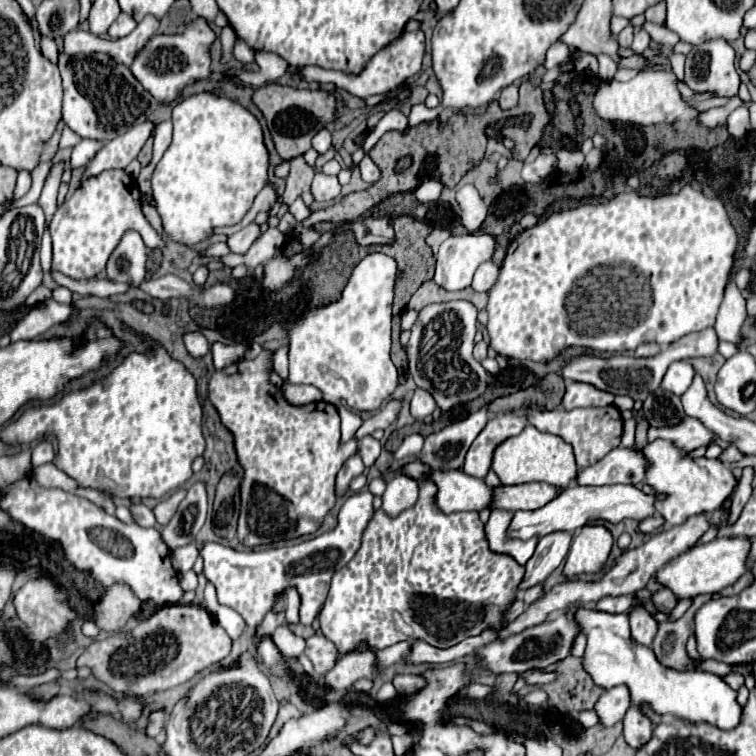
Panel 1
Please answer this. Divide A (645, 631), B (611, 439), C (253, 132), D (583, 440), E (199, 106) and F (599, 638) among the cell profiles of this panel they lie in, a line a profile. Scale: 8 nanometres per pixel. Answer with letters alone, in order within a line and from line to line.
A
B D
C E
F

